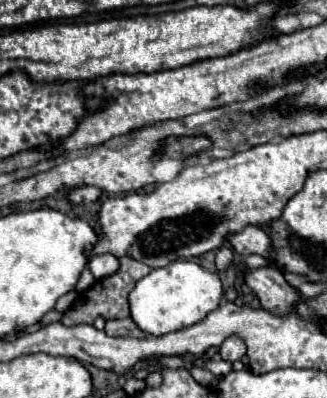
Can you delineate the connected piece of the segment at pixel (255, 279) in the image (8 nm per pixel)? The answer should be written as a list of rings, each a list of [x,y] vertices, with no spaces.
[[[240,264],[244,272],[246,284],[254,290],[260,300],[260,306],[274,316],[288,316],[296,310],[296,306],[304,300],[304,296],[290,284],[286,284],[284,274],[278,268],[264,266],[254,272],[248,272],[244,264]]]

